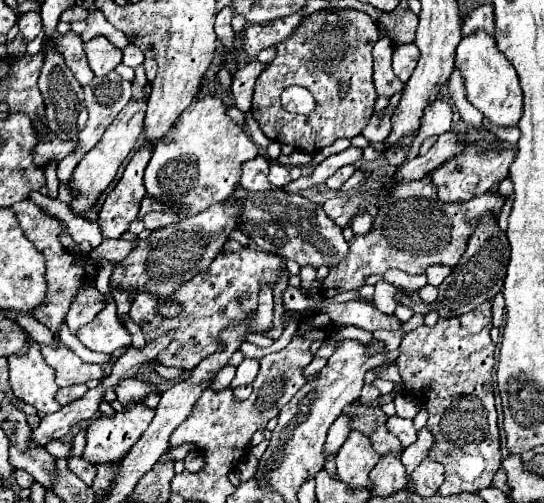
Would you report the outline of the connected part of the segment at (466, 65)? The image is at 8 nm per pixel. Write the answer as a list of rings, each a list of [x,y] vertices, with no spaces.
[[[478,31],[474,35],[462,37],[456,47],[456,67],[462,71],[466,81],[466,97],[470,99],[470,103],[476,105],[478,111],[482,111],[482,115],[492,125],[518,125],[520,115],[524,111],[524,95],[518,85],[518,75],[512,63],[504,57],[504,53],[498,51],[494,39],[488,33]]]

